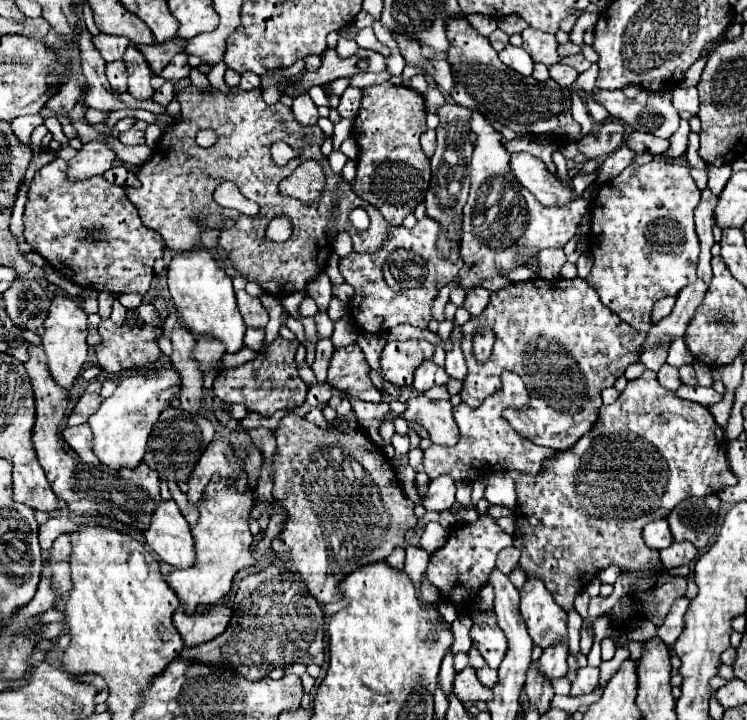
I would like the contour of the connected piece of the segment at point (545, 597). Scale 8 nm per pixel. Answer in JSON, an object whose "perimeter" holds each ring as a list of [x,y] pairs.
{"perimeter":[[[528,578],[520,590],[520,614],[528,626],[528,634],[540,648],[554,646],[556,642],[568,642],[568,630],[566,630],[566,612],[554,602],[552,594],[540,582],[540,578]]]}

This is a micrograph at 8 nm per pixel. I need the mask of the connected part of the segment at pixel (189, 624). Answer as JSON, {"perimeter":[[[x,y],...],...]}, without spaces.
{"perimeter":[[[216,604],[202,614],[200,612],[186,614],[178,610],[174,614],[174,626],[182,634],[186,648],[194,648],[220,636],[226,630],[230,618],[232,618],[232,608],[224,604]]]}

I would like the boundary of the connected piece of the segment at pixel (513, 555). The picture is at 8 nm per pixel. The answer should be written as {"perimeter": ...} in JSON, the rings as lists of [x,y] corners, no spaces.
{"perimeter":[[[508,546],[508,548],[500,550],[500,554],[496,558],[496,568],[502,574],[510,574],[512,568],[518,564],[518,558],[520,558],[520,550],[516,550],[516,546]]]}

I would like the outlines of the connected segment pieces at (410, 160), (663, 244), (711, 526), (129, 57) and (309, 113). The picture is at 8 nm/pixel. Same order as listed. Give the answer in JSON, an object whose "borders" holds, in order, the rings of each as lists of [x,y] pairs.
{"borders":[[[[390,82],[362,90],[360,112],[352,126],[352,138],[360,148],[352,188],[362,200],[378,208],[390,226],[400,226],[402,220],[414,212],[416,204],[424,200],[428,190],[430,160],[420,148],[420,136],[424,132],[426,104],[422,94]]],[[[662,158],[650,164],[630,164],[614,180],[600,186],[596,198],[590,202],[592,230],[588,234],[588,246],[594,260],[592,272],[586,278],[588,284],[600,296],[600,302],[610,308],[618,318],[640,332],[648,332],[652,322],[652,306],[664,296],[676,296],[688,282],[697,278],[700,253],[699,239],[694,230],[694,208],[700,202],[700,190],[690,176],[690,168]]],[[[716,494],[704,498],[686,498],[668,514],[670,530],[676,542],[692,542],[696,550],[706,548],[720,532],[722,508]]],[[[130,44],[126,48],[126,54],[122,60],[128,68],[128,94],[132,94],[138,100],[152,98],[152,94],[154,94],[154,90],[150,86],[152,70],[150,70],[146,58],[140,56],[140,50],[136,50],[136,46]]],[[[298,96],[292,104],[292,112],[294,112],[294,118],[304,124],[304,126],[312,126],[318,122],[318,110],[316,110],[316,104],[312,102],[310,96]]]]}

